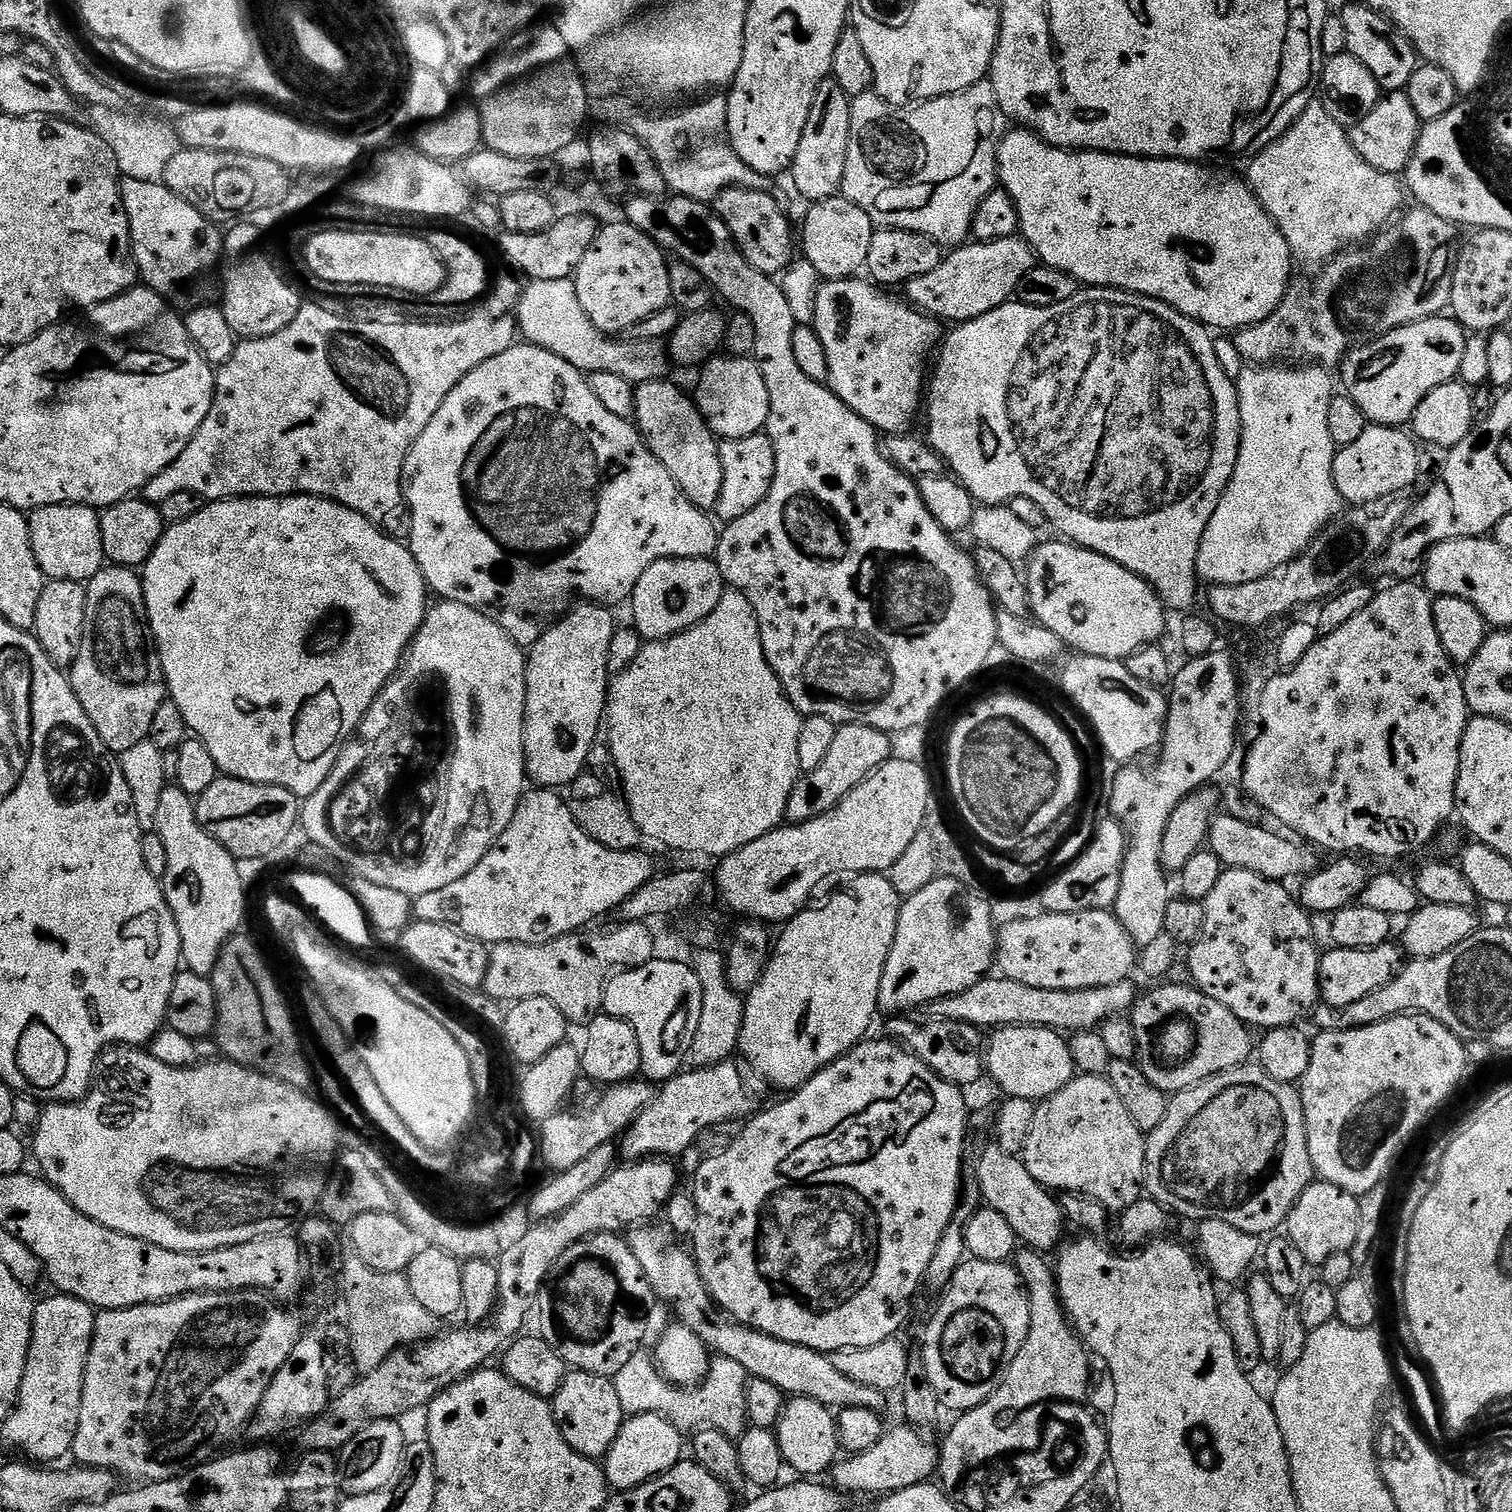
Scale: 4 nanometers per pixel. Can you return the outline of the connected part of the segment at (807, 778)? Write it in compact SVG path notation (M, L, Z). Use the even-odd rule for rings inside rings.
M865 724L839 725L822 766L818 766L813 772L803 773L797 780L784 811L785 817L791 823L801 824L834 810L834 806L842 803L865 778L872 775L877 768L881 768L893 755L892 740L889 733L874 730Z

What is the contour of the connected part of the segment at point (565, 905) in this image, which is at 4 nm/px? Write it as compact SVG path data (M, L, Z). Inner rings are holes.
M537 787L535 790L525 791L524 795L520 797L520 804L517 806L513 820L508 823L506 830L497 838L492 849L477 862L474 870L470 870L470 874L458 878L458 882L450 882L446 886L442 886L442 890L430 890L430 894L415 897L414 916L416 920L422 922L442 922L446 926L454 926L458 930L462 930L462 934L475 940L482 940L489 946L505 944L506 942L545 944L551 940L557 940L560 936L568 936L571 932L581 931L585 926L591 925L588 924L591 920L596 920L599 916L606 915L607 912L615 913L620 905L625 904L646 881L652 879L653 875L652 860L644 853L644 850L619 852L602 846L602 842L594 842L594 838L590 838L590 834L586 834L586 830L582 830L582 826L578 826L574 814L570 814L567 799L559 791Z

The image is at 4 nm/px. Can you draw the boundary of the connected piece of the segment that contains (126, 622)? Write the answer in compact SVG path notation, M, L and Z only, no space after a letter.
M105 566L99 574L87 581L86 587L90 639L80 647L78 658L70 669L70 679L78 702L82 702L82 710L86 710L86 718L94 722L99 743L104 744L109 753L119 754L148 739L154 713L166 699L164 671L160 652L156 649L156 637L149 634L143 579L131 568Z

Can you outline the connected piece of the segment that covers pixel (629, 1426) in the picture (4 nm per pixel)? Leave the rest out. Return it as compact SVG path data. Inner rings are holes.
M648 1412L645 1416L629 1416L624 1421L618 1438L614 1438L614 1446L610 1446L608 1455L603 1457L604 1475L609 1485L624 1484L625 1489L635 1488L644 1484L663 1472L669 1472L679 1464L686 1452L686 1440L681 1429L670 1423L665 1416Z

